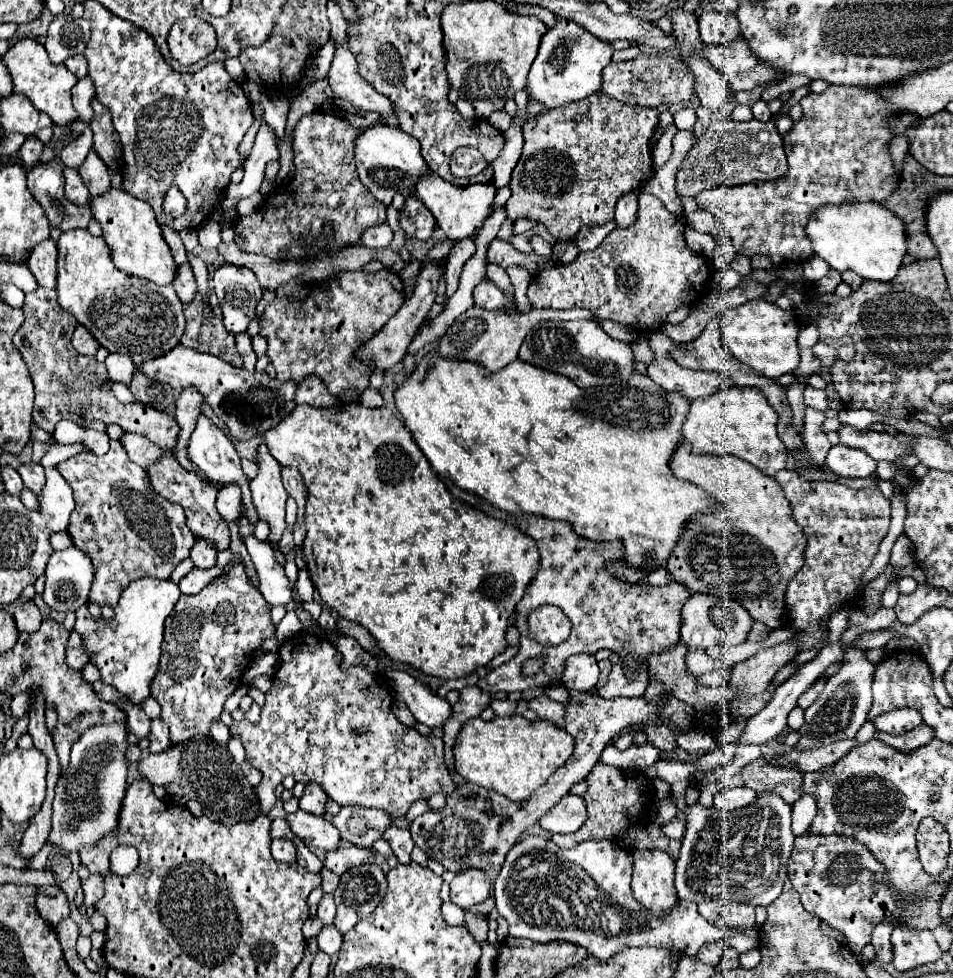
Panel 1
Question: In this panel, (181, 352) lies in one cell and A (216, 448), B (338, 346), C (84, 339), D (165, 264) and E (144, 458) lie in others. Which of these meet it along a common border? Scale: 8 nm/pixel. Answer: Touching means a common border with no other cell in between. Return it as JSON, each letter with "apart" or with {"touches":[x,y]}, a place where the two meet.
{"A":{"touches":[228,435]},"B":{"touches":[285,382]},"C":"apart","D":"apart","E":"apart"}

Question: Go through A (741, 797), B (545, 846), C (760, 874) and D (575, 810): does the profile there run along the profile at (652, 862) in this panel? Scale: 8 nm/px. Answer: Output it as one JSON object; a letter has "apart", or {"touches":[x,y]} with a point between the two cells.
{"A":"apart","B":{"touches":[639,902]},"C":{"touches":[674,881]},"D":"apart"}

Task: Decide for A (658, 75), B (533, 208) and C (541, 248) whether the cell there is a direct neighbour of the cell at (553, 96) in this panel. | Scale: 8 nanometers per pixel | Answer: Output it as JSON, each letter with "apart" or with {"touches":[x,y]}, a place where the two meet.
{"A":{"touches":[602,76]},"B":{"touches":[574,101]},"C":"apart"}

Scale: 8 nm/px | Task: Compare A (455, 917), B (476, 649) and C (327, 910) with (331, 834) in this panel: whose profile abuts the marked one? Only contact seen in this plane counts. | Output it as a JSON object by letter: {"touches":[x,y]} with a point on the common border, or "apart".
{"A":"apart","B":"apart","C":"apart"}

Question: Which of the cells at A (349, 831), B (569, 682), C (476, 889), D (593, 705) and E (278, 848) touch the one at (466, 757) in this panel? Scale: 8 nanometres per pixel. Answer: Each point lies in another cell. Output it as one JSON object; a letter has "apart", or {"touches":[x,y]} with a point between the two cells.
{"A":"apart","B":"apart","C":"apart","D":{"touches":[540,786]},"E":"apart"}

